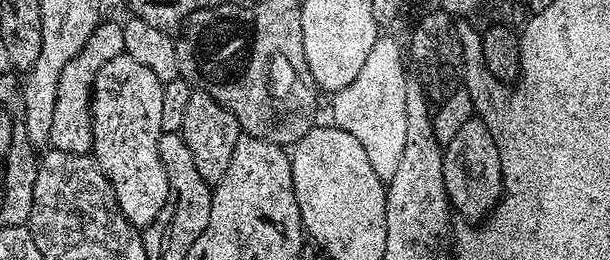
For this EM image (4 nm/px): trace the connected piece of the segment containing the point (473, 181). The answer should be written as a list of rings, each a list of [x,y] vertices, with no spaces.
[[[474,117],[463,125],[449,144],[443,147],[443,185],[450,208],[465,219],[481,221],[496,208],[503,197],[503,160],[487,125]]]

